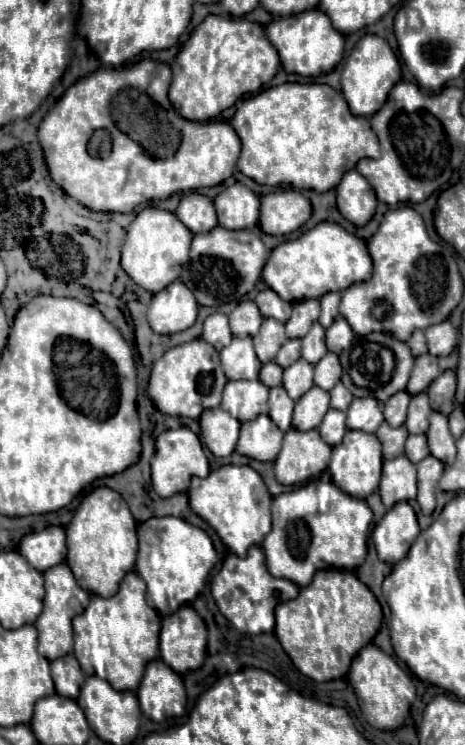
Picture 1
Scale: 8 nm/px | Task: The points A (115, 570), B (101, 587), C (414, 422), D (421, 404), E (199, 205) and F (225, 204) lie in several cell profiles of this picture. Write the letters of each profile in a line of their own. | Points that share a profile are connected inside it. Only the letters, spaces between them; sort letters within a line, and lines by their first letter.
A B
C D
E
F

